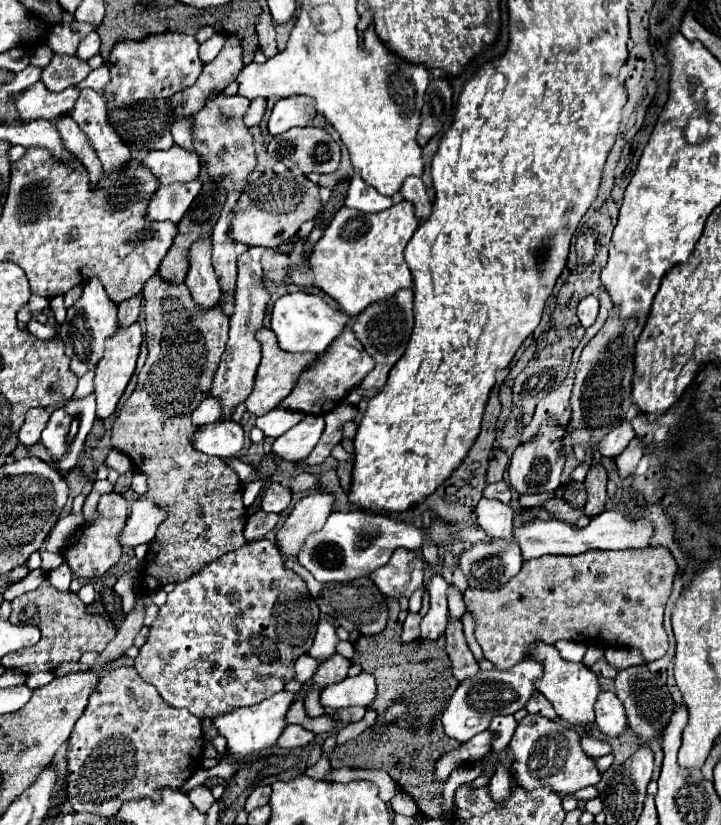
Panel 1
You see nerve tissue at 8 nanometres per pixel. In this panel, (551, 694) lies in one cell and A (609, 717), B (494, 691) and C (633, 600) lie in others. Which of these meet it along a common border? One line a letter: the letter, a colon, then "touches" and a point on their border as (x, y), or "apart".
A: touches (594, 708)
B: touches (542, 671)
C: touches (537, 643)

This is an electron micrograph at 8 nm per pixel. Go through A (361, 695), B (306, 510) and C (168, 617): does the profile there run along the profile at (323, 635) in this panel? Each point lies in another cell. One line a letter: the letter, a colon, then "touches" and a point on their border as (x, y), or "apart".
A: apart
B: apart
C: touches (314, 635)

